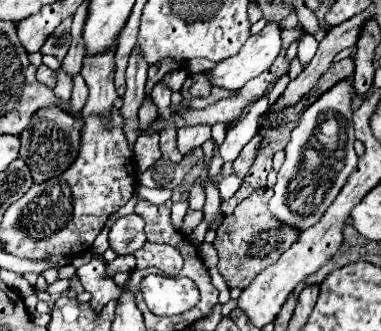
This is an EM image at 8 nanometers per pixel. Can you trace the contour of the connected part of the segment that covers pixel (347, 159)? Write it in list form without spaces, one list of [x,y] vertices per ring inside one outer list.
[[[343,79],[325,91],[313,105],[305,109],[299,125],[291,133],[291,141],[285,147],[287,159],[277,173],[277,183],[273,187],[275,195],[269,201],[269,211],[289,227],[295,227],[299,233],[307,227],[313,227],[327,207],[335,201],[349,175],[357,167],[357,153],[353,149],[355,135],[351,109],[355,97],[353,79]]]

